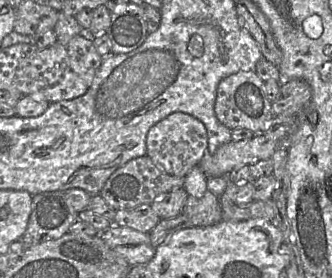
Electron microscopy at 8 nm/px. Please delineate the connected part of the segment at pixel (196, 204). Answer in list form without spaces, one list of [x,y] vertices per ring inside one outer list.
[[[209,190],[201,198],[188,195],[182,214],[190,219],[193,227],[207,227],[223,221],[219,197]]]

